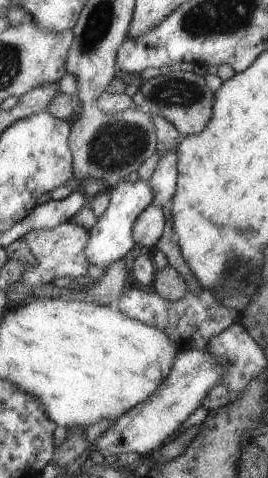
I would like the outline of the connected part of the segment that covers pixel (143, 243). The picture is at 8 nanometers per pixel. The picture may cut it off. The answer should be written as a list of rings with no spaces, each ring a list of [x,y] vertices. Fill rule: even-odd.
[[[152,202],[134,223],[133,239],[137,241],[137,246],[140,248],[154,246],[164,234],[164,226],[166,226],[164,206],[160,208]]]

